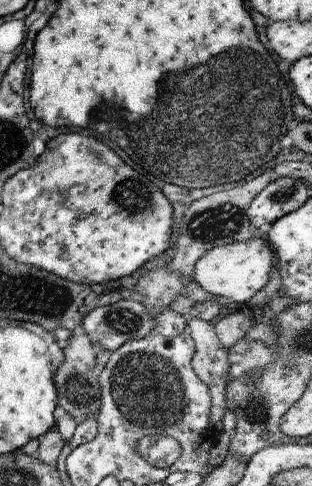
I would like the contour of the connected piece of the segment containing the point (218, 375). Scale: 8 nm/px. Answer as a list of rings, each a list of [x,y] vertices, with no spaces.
[[[188,317],[186,330],[195,340],[194,369],[211,393],[212,425],[222,429],[221,419],[226,410],[225,391],[230,367],[227,349],[218,339],[212,321]]]

